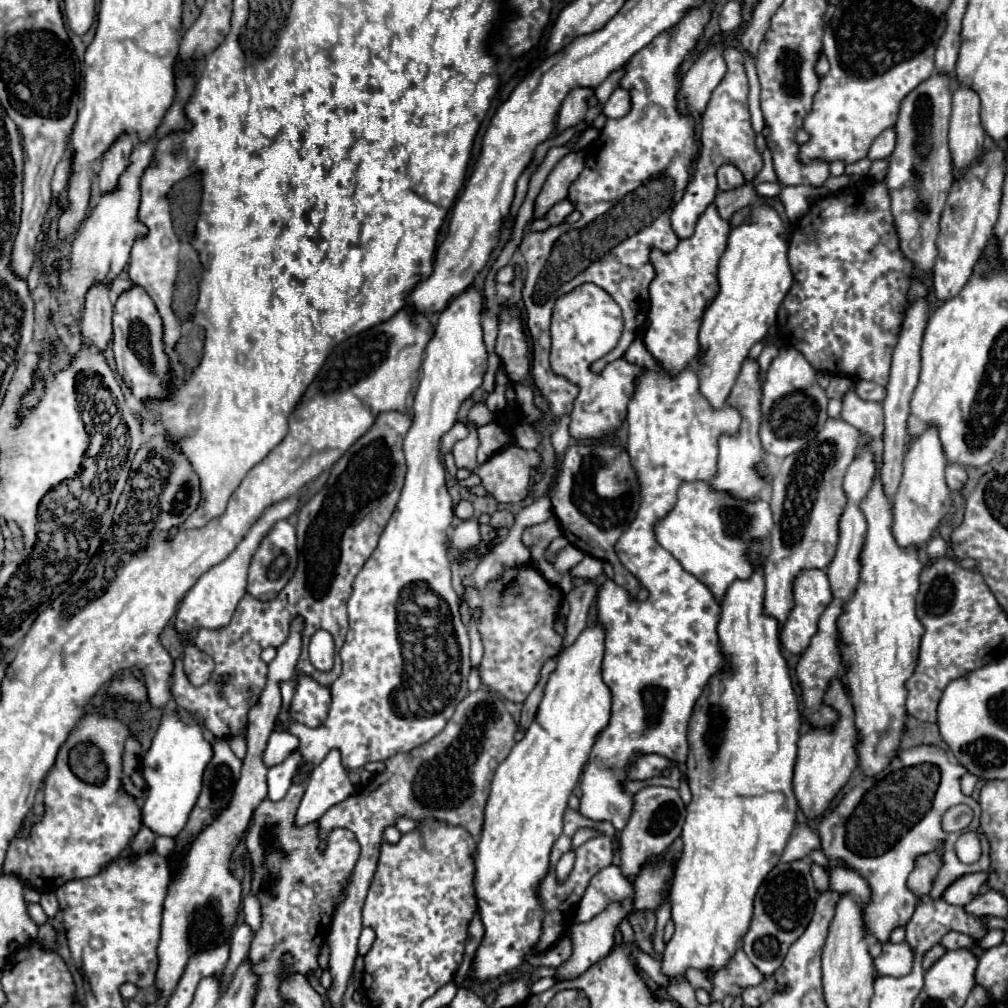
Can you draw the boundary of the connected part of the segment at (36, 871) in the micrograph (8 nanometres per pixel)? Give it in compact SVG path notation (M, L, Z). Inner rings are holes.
M99 709L83 715L67 741L61 745L53 769L45 779L45 815L33 825L27 841L11 843L3 865L5 873L13 873L37 891L47 893L71 879L97 875L107 863L115 861L123 853L127 843L141 829L141 811L135 797L123 789L121 757L129 735L133 735L133 731L127 723L117 717L103 715ZM83 741L99 743L99 749L103 751L103 761L107 763L107 783L99 787L91 787L75 779L67 767L67 751L75 743Z

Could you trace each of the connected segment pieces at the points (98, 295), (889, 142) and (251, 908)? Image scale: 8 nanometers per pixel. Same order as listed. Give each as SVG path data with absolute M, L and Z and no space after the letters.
M93 283L85 295L83 311L81 311L81 335L85 341L105 349L111 341L111 283Z
M885 129L871 145L867 159L877 161L877 159L887 159L895 149L895 131L893 129Z
M249 893L242 900L242 911L245 922L251 927L253 933L261 926L261 909L257 898Z

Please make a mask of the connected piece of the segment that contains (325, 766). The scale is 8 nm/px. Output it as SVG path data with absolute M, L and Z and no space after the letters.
M331 749L325 759L311 771L303 801L297 811L297 825L307 825L319 819L327 809L341 803L353 793L355 787L341 763L341 753L339 749Z

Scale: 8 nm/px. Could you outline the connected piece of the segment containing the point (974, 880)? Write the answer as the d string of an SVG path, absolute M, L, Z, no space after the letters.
M987 871L963 875L963 879L957 879L955 883L951 883L951 887L947 887L943 897L951 905L967 905L979 893L979 889L987 881L987 877L989 877Z

